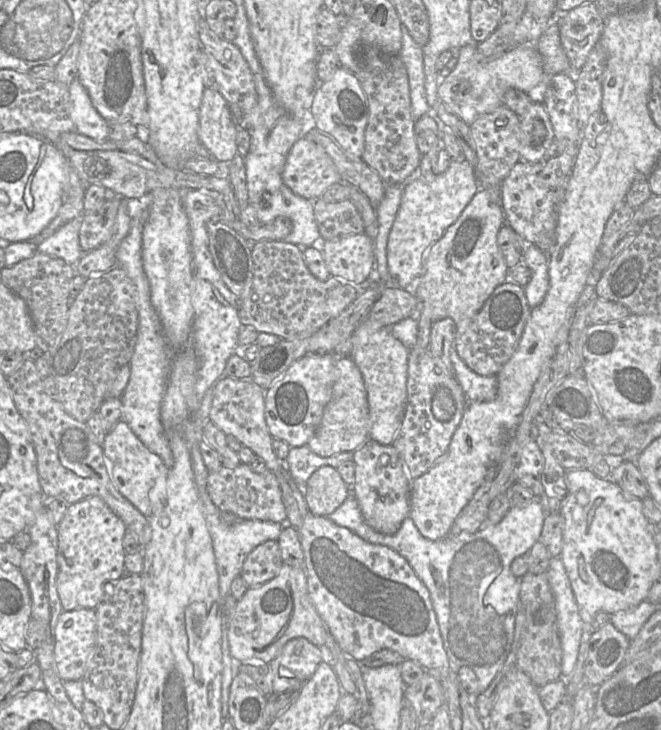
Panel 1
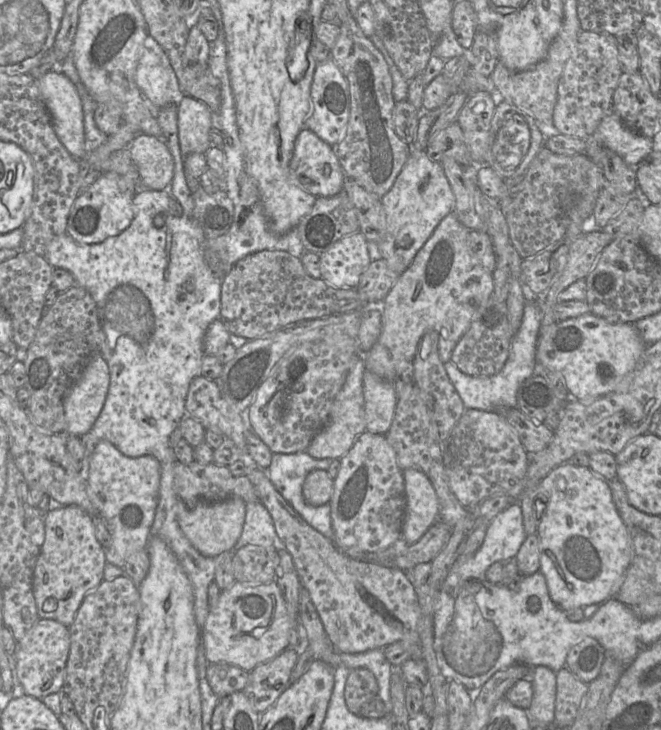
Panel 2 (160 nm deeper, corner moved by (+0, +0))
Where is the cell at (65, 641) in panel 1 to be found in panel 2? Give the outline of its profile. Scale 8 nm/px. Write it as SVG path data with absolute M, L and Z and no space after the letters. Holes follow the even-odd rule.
M40 619L19 641L15 649L15 671L24 694L41 699L62 691L70 650L68 627L51 619Z

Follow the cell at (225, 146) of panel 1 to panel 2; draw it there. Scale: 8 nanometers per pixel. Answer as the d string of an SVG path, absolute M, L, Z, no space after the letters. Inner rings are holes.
M183 96L177 105L178 138L183 159L193 153L205 153L211 147L211 116L211 109L191 96Z

